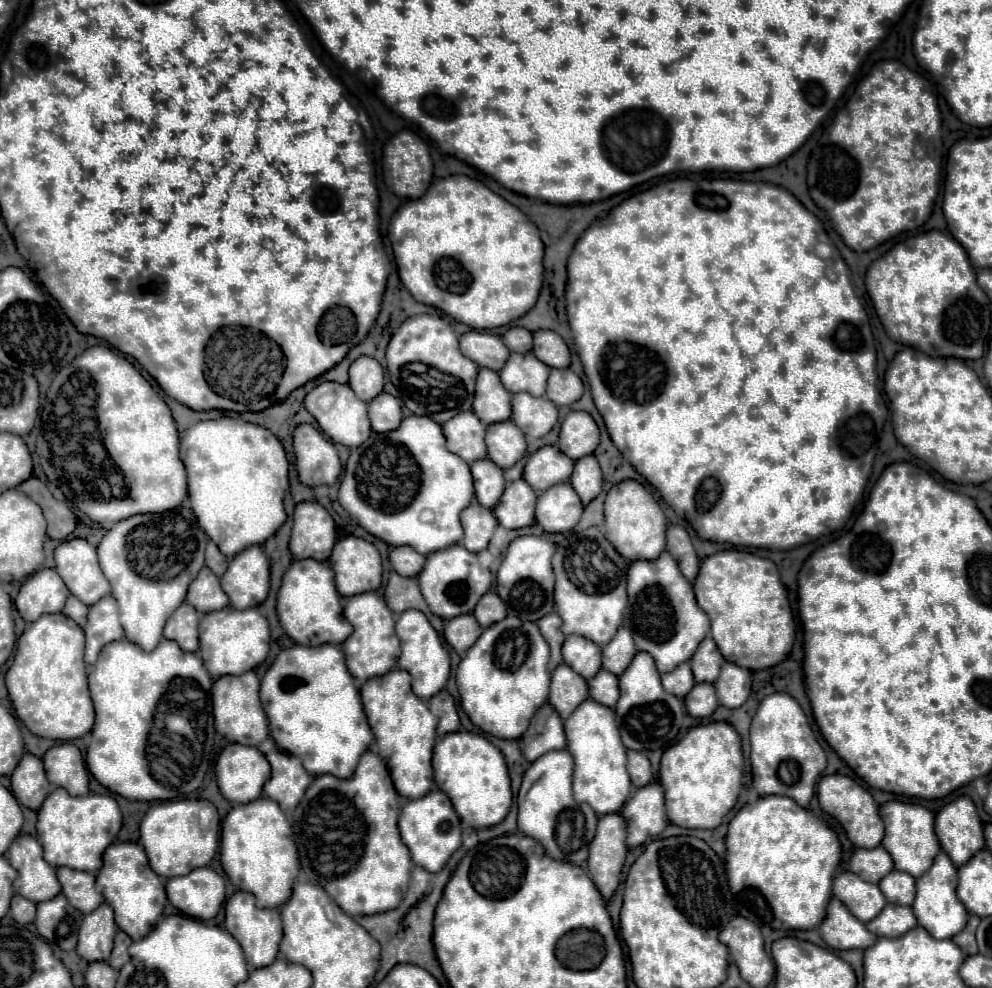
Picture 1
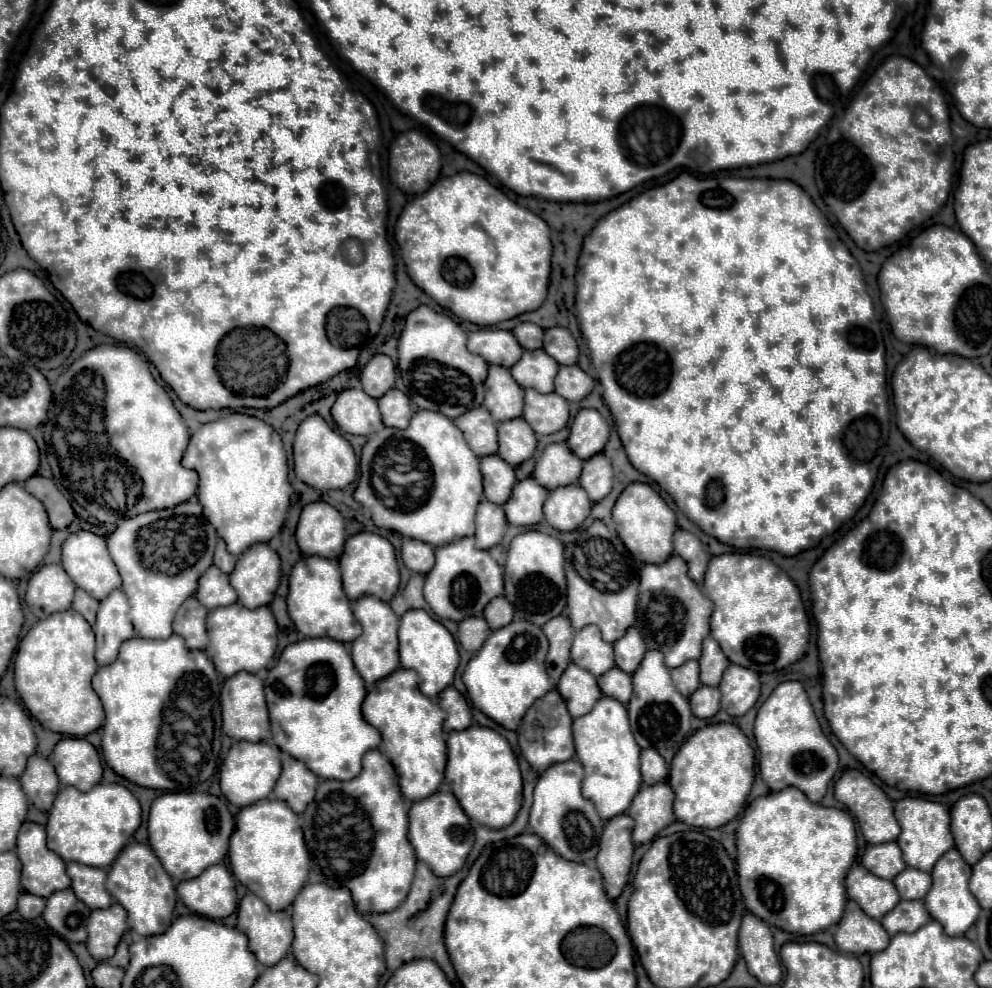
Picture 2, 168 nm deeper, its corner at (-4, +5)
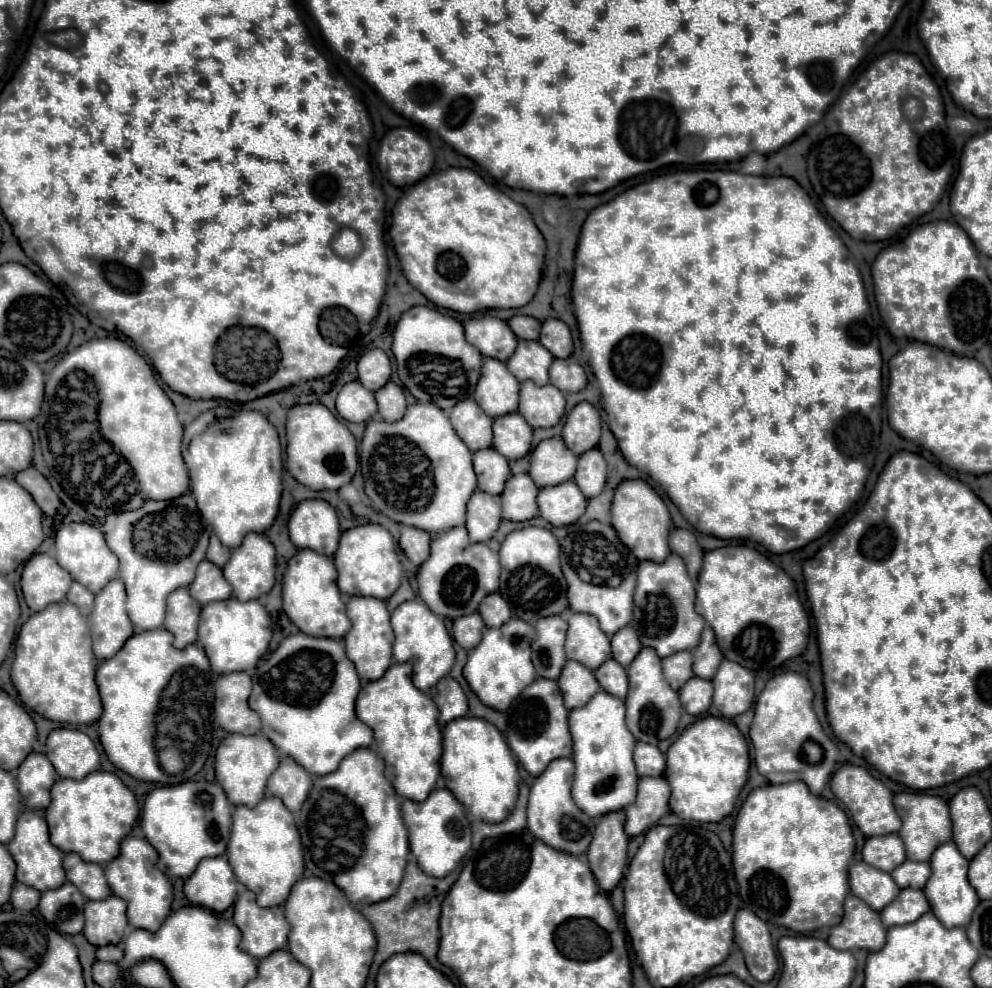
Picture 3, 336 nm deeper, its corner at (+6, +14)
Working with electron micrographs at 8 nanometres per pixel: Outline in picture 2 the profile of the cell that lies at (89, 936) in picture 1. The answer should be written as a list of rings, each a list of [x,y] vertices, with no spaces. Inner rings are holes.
[[[112,903],[106,909],[94,909],[88,917],[88,953],[96,961],[108,961],[126,929],[126,911],[122,905]]]

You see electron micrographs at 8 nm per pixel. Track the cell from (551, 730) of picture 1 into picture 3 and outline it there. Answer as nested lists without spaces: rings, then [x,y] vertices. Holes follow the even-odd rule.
[[[546,678],[534,680],[524,692],[514,700],[508,710],[508,728],[504,732],[510,750],[524,766],[524,770],[532,776],[542,774],[546,766],[554,758],[572,756],[572,738],[568,732],[568,710],[562,702],[562,692],[558,690],[558,682],[550,682]]]

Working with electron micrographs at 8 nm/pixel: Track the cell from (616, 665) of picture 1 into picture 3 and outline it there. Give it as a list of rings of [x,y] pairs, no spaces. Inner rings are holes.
[[[624,626],[622,630],[618,630],[618,634],[612,636],[612,658],[624,668],[630,666],[640,648],[642,644],[638,642],[638,634],[632,626]]]

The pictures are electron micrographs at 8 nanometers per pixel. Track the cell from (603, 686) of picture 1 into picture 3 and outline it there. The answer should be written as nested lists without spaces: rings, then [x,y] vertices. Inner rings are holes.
[[[608,658],[598,670],[594,670],[594,676],[598,678],[598,684],[602,686],[602,690],[606,690],[608,694],[620,700],[626,698],[628,674],[626,674],[626,668],[622,668],[618,662]]]

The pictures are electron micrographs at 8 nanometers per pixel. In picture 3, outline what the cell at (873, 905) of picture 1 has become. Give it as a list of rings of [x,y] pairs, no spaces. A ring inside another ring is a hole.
[[[856,862],[850,866],[850,892],[862,898],[872,910],[882,910],[898,896],[898,884],[888,872],[876,870],[866,862]]]

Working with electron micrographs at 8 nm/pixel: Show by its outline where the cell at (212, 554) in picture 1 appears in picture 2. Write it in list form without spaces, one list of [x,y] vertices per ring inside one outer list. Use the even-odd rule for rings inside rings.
[[[220,539],[220,541],[218,541],[218,545],[216,545],[214,565],[216,565],[216,567],[220,567],[220,571],[224,571],[224,573],[230,573],[230,571],[234,569],[236,561],[238,561],[238,557],[236,557],[236,555],[230,555],[230,553],[226,551],[226,545],[224,545],[224,541]]]

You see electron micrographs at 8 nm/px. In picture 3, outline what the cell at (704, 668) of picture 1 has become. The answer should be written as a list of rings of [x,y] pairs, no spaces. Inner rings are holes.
[[[710,626],[704,628],[702,642],[692,654],[694,654],[694,674],[698,678],[710,680],[722,662],[722,652],[716,644],[716,636],[714,636],[714,630]]]

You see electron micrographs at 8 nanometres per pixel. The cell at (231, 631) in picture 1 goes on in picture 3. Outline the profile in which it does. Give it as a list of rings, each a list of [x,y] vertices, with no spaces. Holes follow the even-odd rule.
[[[230,598],[222,602],[210,602],[200,612],[198,646],[206,650],[210,668],[216,674],[254,668],[258,660],[268,653],[270,640],[272,640],[270,616],[258,600],[238,602],[236,598]]]

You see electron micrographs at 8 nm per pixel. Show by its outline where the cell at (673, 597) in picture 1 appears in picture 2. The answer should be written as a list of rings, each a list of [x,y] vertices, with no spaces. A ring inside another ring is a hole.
[[[672,555],[662,565],[648,563],[640,571],[636,627],[648,649],[664,653],[664,661],[670,669],[700,657],[700,645],[702,639],[710,635],[710,615],[714,611],[712,601],[702,595],[700,587],[686,575],[686,571],[688,567],[678,555]]]

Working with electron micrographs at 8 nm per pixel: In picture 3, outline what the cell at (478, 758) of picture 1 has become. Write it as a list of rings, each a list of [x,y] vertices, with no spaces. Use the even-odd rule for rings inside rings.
[[[464,716],[446,724],[442,776],[446,788],[468,808],[468,812],[484,822],[502,822],[518,798],[518,762],[512,756],[504,736],[494,724],[482,718]]]

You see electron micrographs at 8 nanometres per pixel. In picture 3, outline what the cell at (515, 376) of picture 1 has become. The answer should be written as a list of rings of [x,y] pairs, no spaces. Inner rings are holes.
[[[518,342],[516,352],[506,362],[508,370],[520,380],[534,380],[536,384],[548,384],[548,368],[554,356],[540,342]]]

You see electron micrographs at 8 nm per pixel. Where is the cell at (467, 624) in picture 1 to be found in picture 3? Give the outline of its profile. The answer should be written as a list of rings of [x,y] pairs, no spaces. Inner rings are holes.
[[[476,612],[476,614],[468,614],[466,618],[456,618],[452,626],[452,636],[464,650],[472,650],[482,640],[484,628],[486,626],[482,622],[482,616]]]

